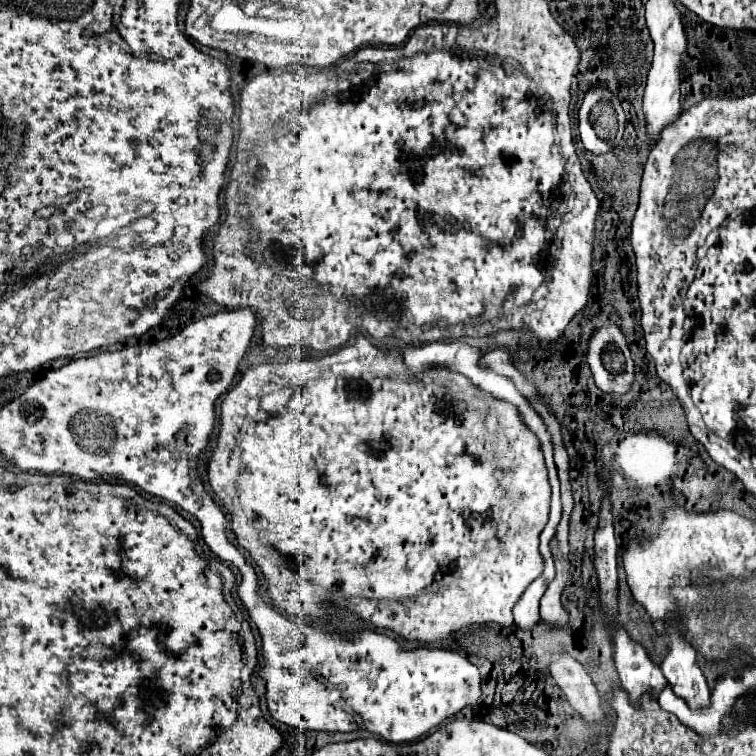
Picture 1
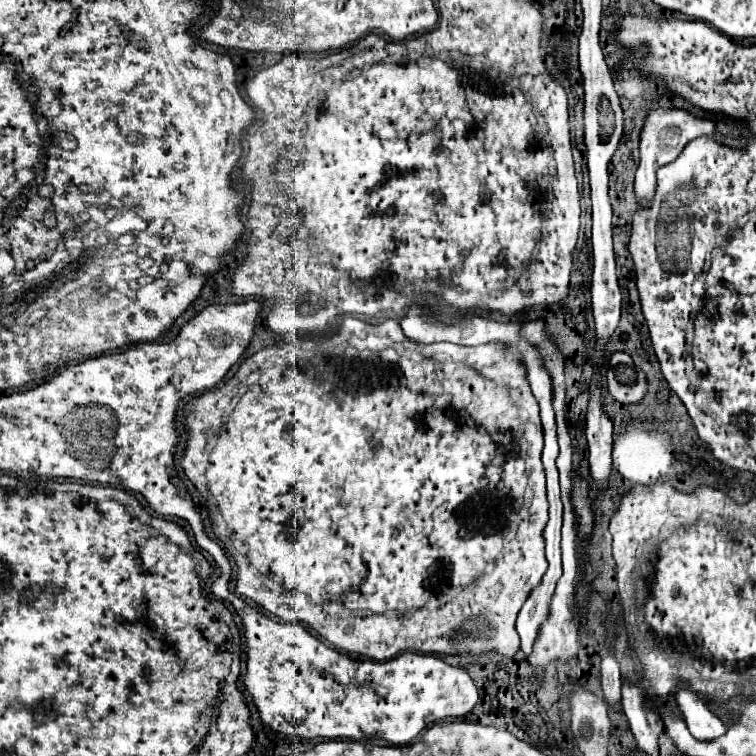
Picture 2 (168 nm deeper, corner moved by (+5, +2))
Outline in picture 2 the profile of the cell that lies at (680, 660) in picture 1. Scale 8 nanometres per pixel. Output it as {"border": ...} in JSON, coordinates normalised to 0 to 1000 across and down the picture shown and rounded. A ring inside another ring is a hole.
{"border":[[[896,910],[893,913],[893,929],[906,947],[911,968],[922,979],[943,979],[954,971],[959,971],[959,958],[938,939],[938,934],[925,923],[922,915],[911,910]]]}

